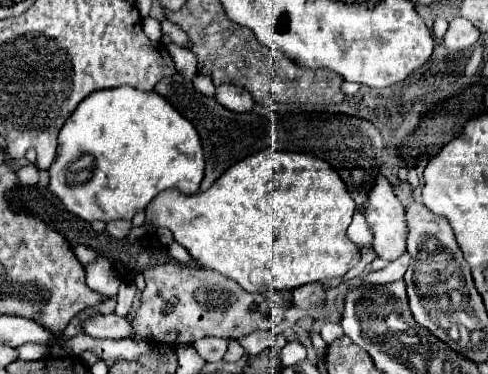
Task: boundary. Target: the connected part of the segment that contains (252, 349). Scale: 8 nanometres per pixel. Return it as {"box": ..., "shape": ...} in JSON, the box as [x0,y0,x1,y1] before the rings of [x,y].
{"box":[237,331,277,355],"shape":[[[257,331],[257,333],[249,333],[245,337],[239,337],[237,341],[243,345],[243,349],[249,355],[259,355],[263,349],[273,345],[275,337],[277,337],[275,331]]]}

